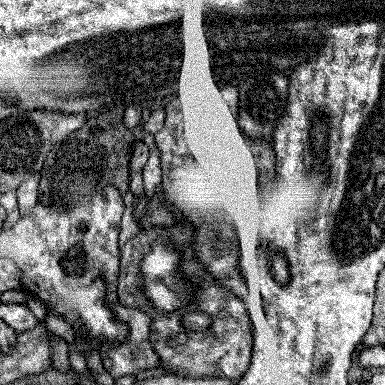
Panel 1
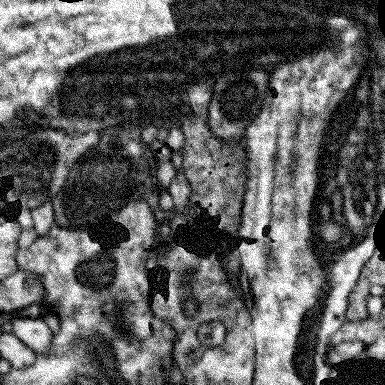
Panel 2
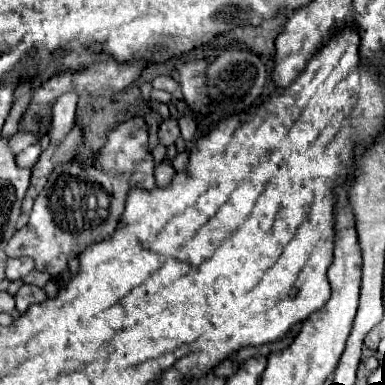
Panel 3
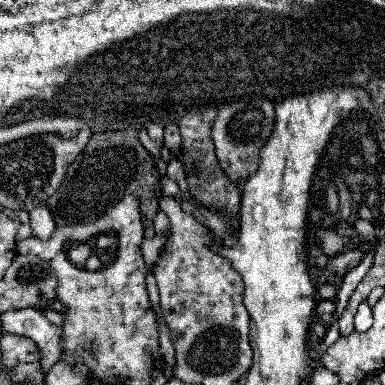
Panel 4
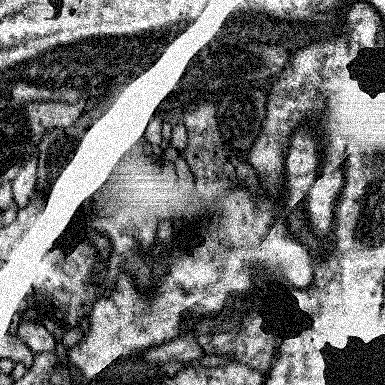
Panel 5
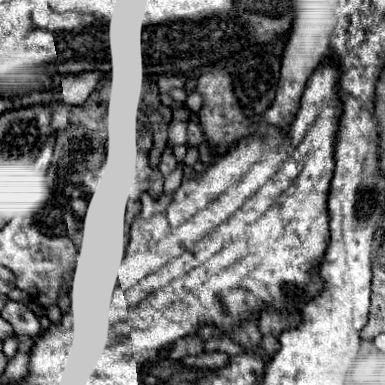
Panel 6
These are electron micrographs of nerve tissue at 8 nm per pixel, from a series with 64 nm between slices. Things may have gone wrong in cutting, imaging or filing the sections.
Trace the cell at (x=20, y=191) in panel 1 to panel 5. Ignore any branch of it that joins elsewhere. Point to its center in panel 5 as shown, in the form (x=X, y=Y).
(x=23, y=187)

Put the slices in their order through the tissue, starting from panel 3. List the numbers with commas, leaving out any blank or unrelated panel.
3, 6, 5, 1, 2, 4

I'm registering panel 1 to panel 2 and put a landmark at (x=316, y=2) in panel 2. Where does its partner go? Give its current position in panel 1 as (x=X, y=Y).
(x=334, y=14)

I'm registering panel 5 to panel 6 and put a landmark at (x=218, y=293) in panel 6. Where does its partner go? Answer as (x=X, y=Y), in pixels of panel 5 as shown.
(x=229, y=303)

